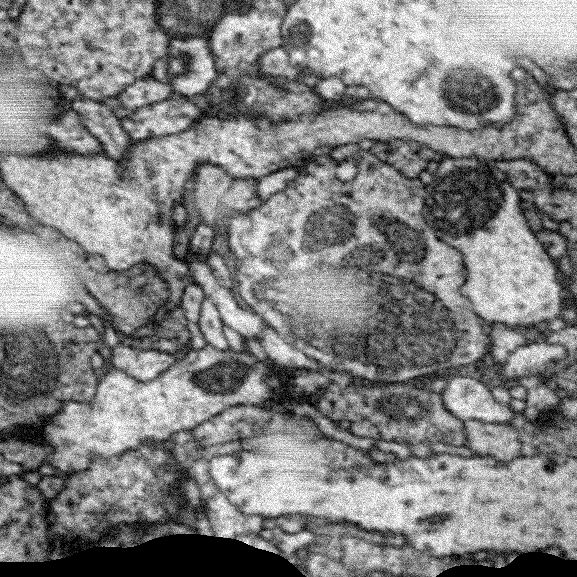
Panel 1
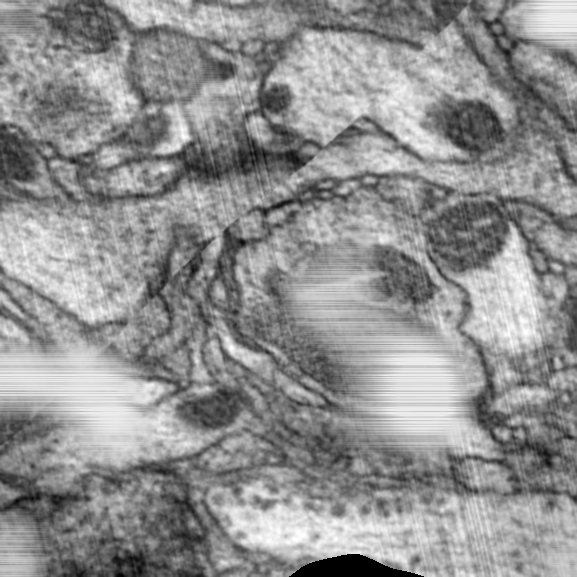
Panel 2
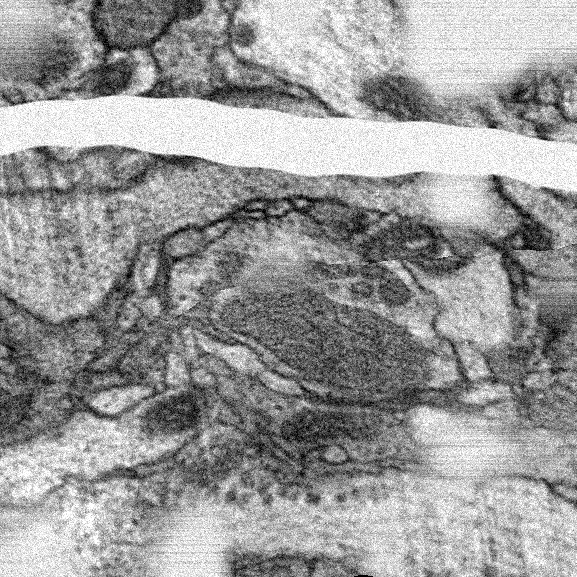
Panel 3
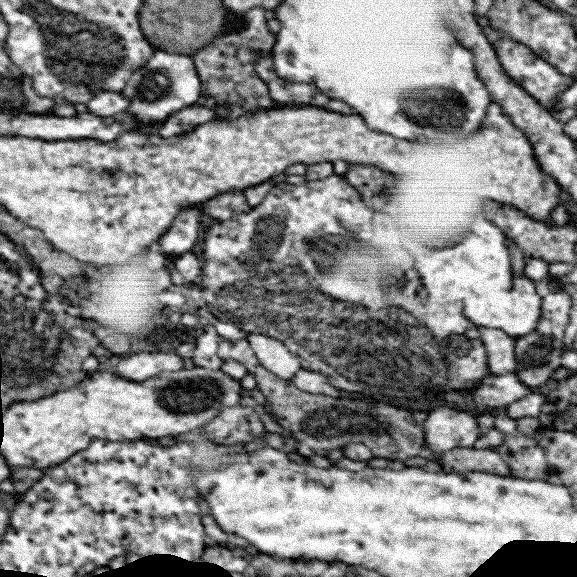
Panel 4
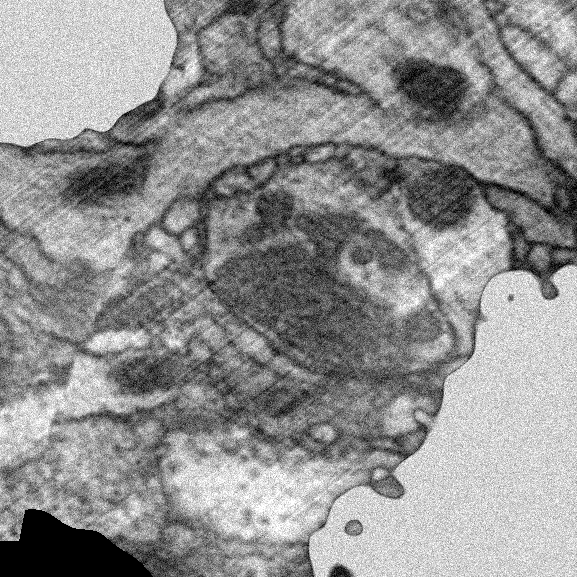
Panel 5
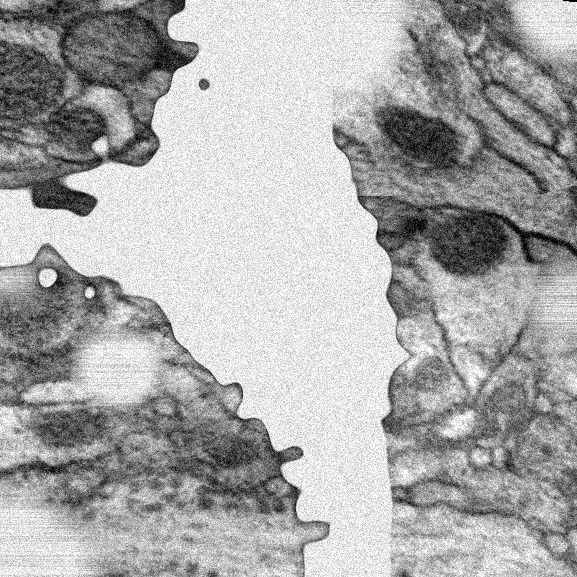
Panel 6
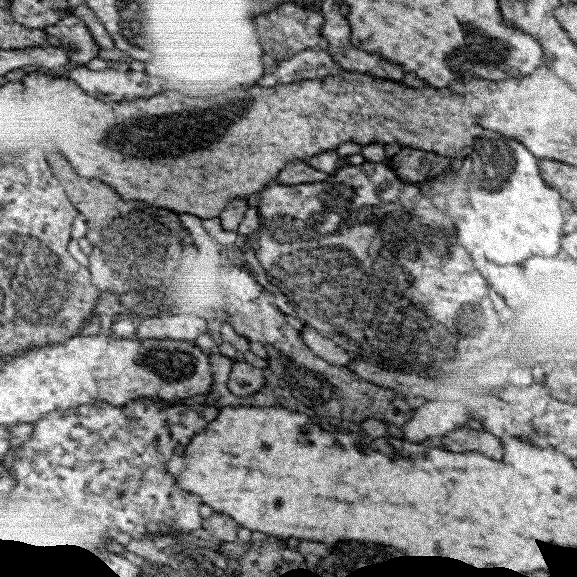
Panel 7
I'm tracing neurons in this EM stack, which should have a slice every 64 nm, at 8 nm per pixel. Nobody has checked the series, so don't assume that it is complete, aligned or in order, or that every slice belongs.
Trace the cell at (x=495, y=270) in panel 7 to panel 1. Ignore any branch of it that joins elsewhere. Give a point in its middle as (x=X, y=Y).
(x=502, y=341)

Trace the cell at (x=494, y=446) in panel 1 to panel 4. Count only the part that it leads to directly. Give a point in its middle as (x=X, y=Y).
(x=458, y=462)

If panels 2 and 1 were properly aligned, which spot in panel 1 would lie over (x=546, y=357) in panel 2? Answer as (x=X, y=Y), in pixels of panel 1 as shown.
(x=544, y=317)

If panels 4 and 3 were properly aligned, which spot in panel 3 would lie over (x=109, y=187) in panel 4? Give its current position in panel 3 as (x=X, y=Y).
(x=67, y=242)

